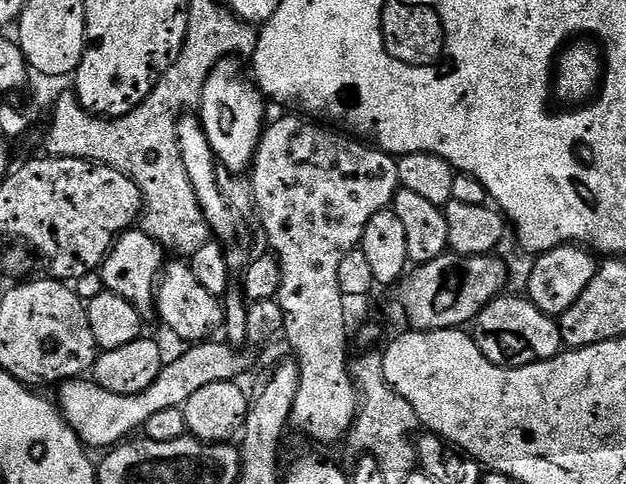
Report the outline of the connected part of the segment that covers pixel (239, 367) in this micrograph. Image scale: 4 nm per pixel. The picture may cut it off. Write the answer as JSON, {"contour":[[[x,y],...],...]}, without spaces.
{"contour":[[[226,342],[211,343],[192,343],[188,352],[181,353],[176,360],[168,359],[155,381],[141,394],[113,394],[91,378],[76,378],[60,383],[57,388],[57,407],[63,413],[64,422],[75,431],[79,441],[88,449],[110,450],[124,443],[160,410],[182,408],[185,402],[189,402],[189,398],[193,398],[193,394],[197,394],[197,390],[213,386],[213,382],[235,382],[240,379],[238,376],[246,374],[247,367],[251,364],[246,351],[233,348]]]}

